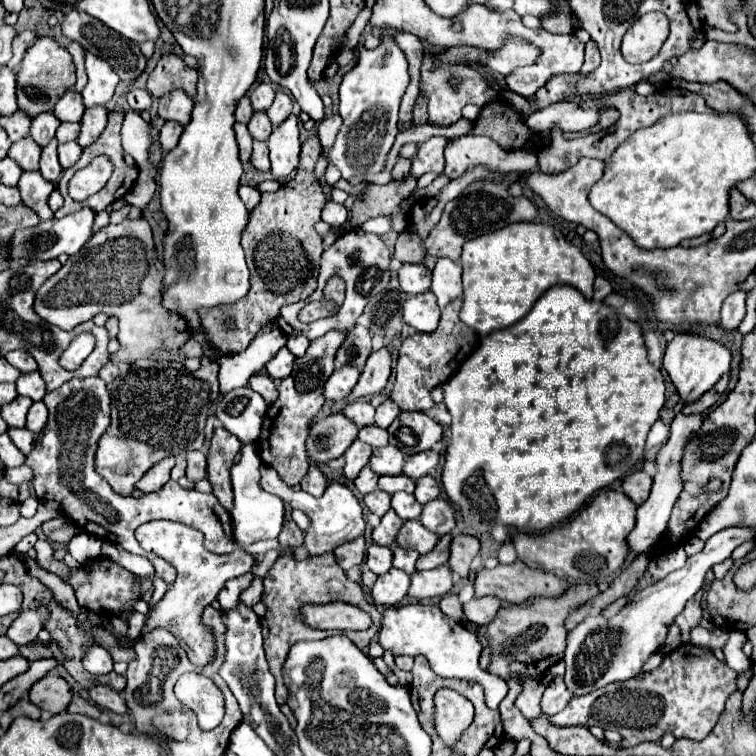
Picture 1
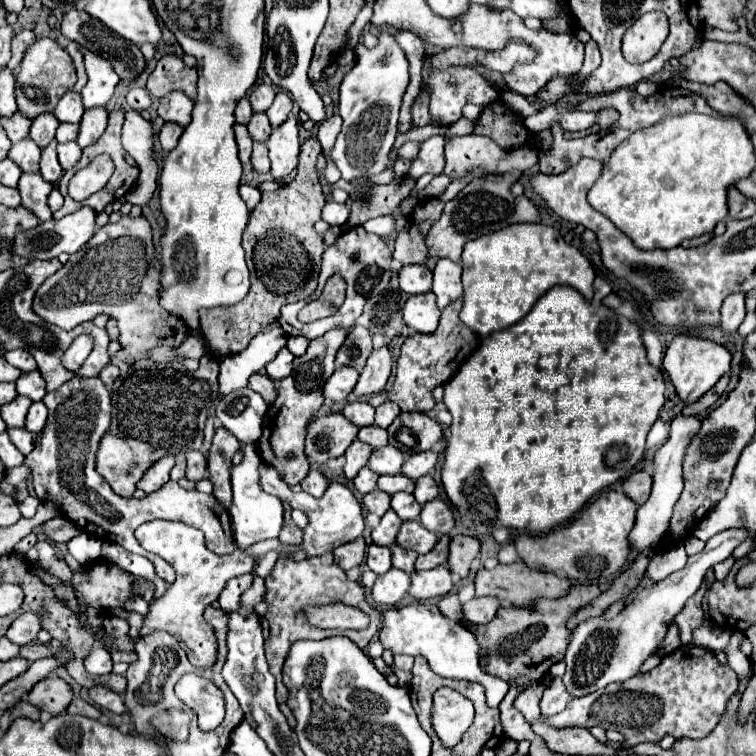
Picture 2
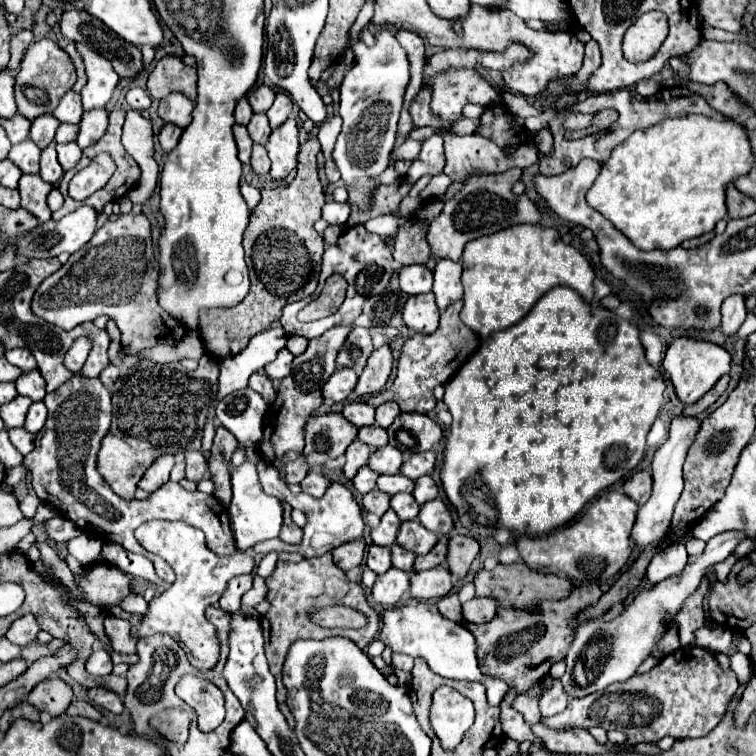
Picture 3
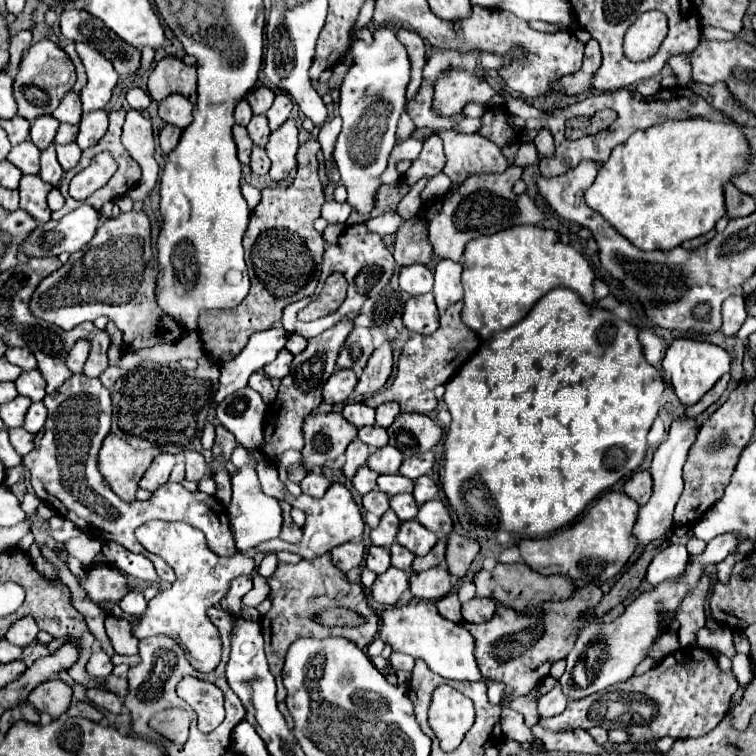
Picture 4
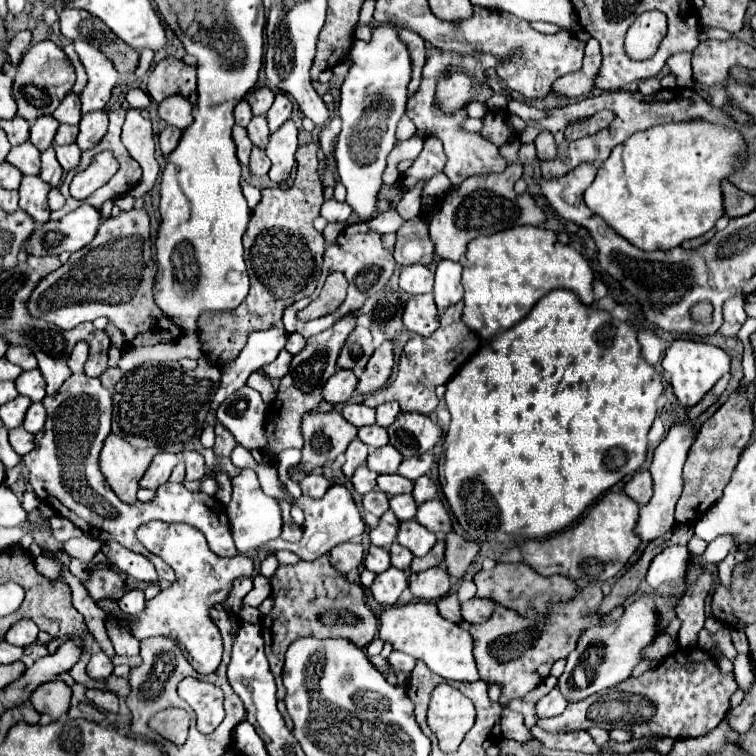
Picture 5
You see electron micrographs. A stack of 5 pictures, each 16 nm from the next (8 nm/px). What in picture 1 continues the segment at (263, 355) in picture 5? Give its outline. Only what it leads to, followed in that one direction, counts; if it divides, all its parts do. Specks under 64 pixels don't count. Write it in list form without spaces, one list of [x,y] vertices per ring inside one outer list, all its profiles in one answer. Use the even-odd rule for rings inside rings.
[[[272,324],[270,330],[260,332],[250,346],[236,356],[222,356],[220,364],[220,392],[226,394],[234,388],[246,386],[250,376],[266,366],[266,362],[286,344],[284,332],[278,324]]]

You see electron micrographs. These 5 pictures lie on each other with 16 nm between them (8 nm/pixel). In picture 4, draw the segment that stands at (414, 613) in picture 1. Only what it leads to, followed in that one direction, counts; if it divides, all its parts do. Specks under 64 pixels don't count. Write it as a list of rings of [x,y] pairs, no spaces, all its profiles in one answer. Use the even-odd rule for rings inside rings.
[[[416,602],[406,604],[400,608],[388,608],[380,614],[382,626],[380,626],[380,640],[384,644],[390,644],[394,652],[410,654],[414,658],[422,658],[432,672],[436,672],[442,678],[450,680],[468,680],[468,682],[483,681],[487,686],[487,695],[491,704],[499,704],[505,690],[502,682],[485,679],[480,675],[478,664],[476,664],[476,644],[474,636],[462,628],[456,622],[446,620],[436,604],[430,602]]]

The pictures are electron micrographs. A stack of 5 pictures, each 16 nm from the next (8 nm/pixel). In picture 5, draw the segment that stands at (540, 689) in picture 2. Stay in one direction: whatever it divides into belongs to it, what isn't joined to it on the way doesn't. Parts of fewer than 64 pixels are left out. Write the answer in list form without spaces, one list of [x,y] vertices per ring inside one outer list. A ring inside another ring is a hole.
[[[523,698],[514,699],[508,705],[509,708],[518,709],[518,711],[523,714],[524,724],[529,728],[537,722],[535,706],[536,704],[526,702]]]

